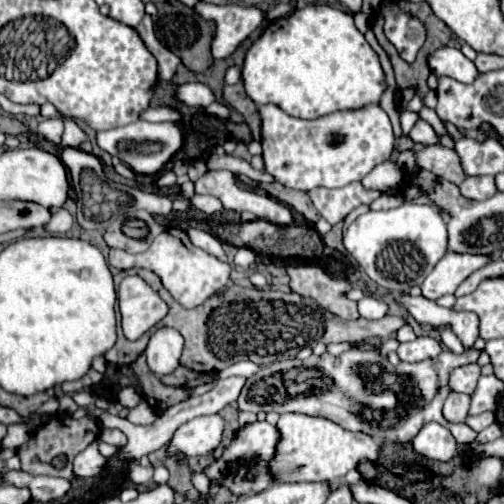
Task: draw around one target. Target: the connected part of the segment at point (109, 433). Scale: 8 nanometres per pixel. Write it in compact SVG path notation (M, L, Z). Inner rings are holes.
M102 429L102 435L104 435L104 441L110 443L110 445L124 445L126 443L126 435L120 431L120 429Z

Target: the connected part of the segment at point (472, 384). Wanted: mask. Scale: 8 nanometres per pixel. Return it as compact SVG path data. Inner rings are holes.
M470 363L464 367L452 369L450 379L448 379L448 387L450 387L450 391L472 395L472 391L476 391L478 379L480 379L480 367L476 363Z

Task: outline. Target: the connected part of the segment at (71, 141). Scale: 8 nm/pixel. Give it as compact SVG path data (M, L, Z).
M64 119L64 134L60 147L78 147L82 141L86 141L84 131L72 119Z

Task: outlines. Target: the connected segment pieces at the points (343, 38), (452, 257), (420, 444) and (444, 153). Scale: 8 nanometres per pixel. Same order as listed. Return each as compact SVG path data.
M306 5L278 19L278 25L272 21L248 49L242 81L256 105L274 103L300 119L378 103L384 91L380 61L356 29L352 15L328 5Z
M448 251L440 263L434 267L434 271L424 279L422 283L422 295L428 299L438 299L446 293L454 293L456 287L470 277L480 267L488 265L492 261L492 255L456 255L454 251Z
M426 423L412 439L414 451L434 461L450 461L456 455L456 441L448 427L440 423Z
M432 145L432 147L424 147L422 151L416 151L414 157L416 157L418 167L432 171L446 181L460 185L466 179L454 149L448 149L442 145Z

